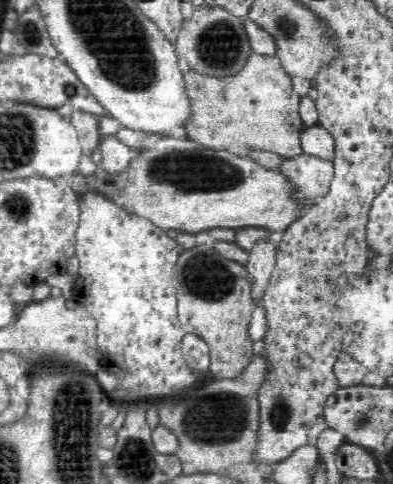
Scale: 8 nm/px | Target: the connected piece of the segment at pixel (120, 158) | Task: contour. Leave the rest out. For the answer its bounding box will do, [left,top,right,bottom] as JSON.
[100,134,135,175]

